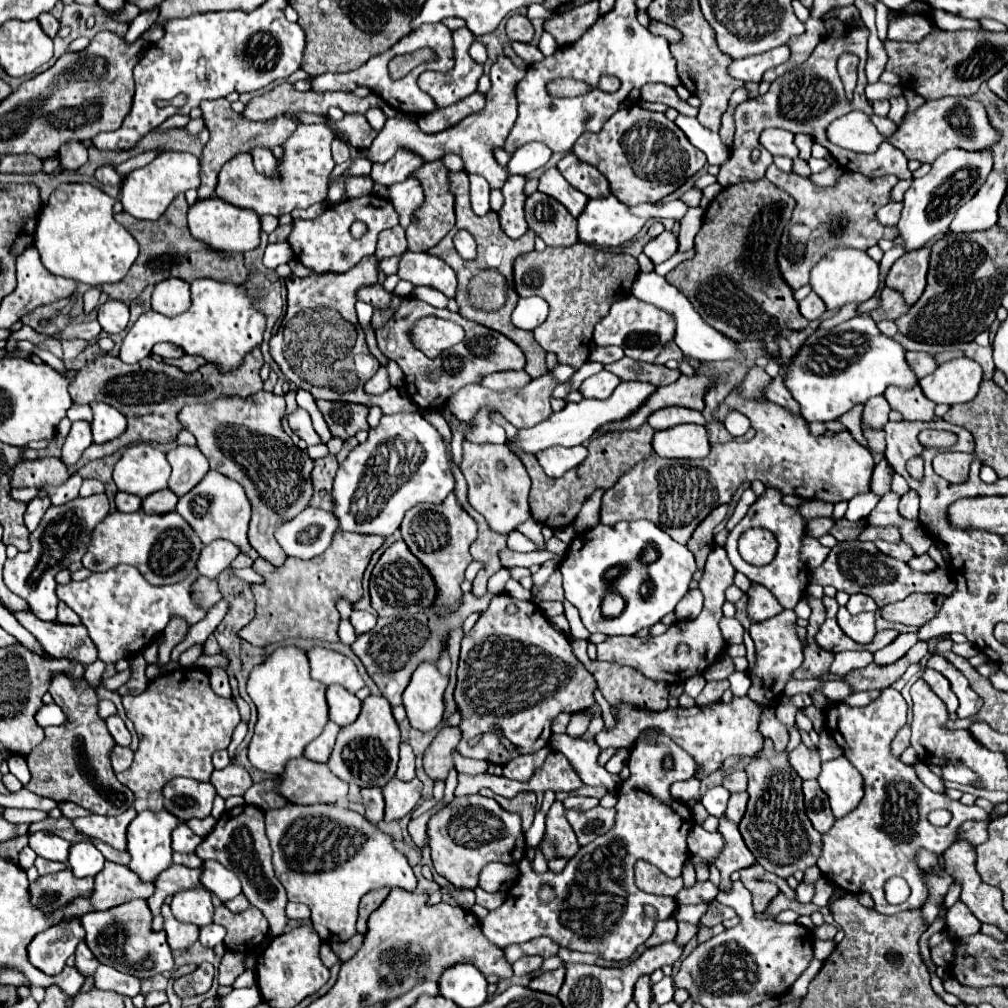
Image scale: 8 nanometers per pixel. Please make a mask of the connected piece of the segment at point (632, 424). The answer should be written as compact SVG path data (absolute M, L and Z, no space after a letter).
M681 375L679 381L659 387L653 395L649 395L649 399L641 405L641 411L635 411L633 415L629 415L629 419L621 419L621 423L607 423L605 427L601 427L601 431L637 429L647 421L647 417L653 411L663 409L663 407L671 407L671 405L701 411L703 409L703 395L709 385L711 385L711 379L707 379L705 375L693 375L693 377Z

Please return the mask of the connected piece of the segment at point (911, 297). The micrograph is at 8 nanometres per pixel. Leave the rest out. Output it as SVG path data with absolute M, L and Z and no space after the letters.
M921 247L917 251L901 255L893 263L893 267L885 279L885 285L901 291L909 305L913 305L925 291L925 277L927 277L927 269L929 269L929 251L931 251L931 247Z

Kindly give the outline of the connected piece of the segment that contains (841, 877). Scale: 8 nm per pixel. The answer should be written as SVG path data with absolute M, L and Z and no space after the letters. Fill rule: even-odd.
M899 691L885 695L883 703L867 707L833 705L827 709L827 727L839 737L843 755L865 779L865 797L853 811L823 833L823 851L817 859L821 873L837 887L849 893L869 893L875 901L875 909L881 915L897 915L901 911L921 909L929 899L929 887L923 879L923 869L917 865L917 853L921 849L943 853L957 839L957 829L967 819L985 819L985 813L977 805L961 805L943 793L935 793L923 785L911 765L901 763L891 755L891 741L899 729L907 723L907 703ZM933 809L949 809L953 819L945 827L929 823L927 815ZM891 877L903 877L911 887L911 895L901 905L891 905L885 899L885 883Z

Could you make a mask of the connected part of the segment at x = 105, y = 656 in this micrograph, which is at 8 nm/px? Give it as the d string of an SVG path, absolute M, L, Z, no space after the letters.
M121 565L105 573L93 573L89 579L79 583L71 581L67 585L59 585L57 597L81 617L81 623L87 627L89 637L99 651L99 659L105 663L115 663L123 657L133 657L141 653L143 647L155 641L157 633L165 629L173 615L185 617L189 625L205 617L205 611L193 605L189 597L189 587L195 577L197 571L193 571L181 583L153 587L135 567Z

